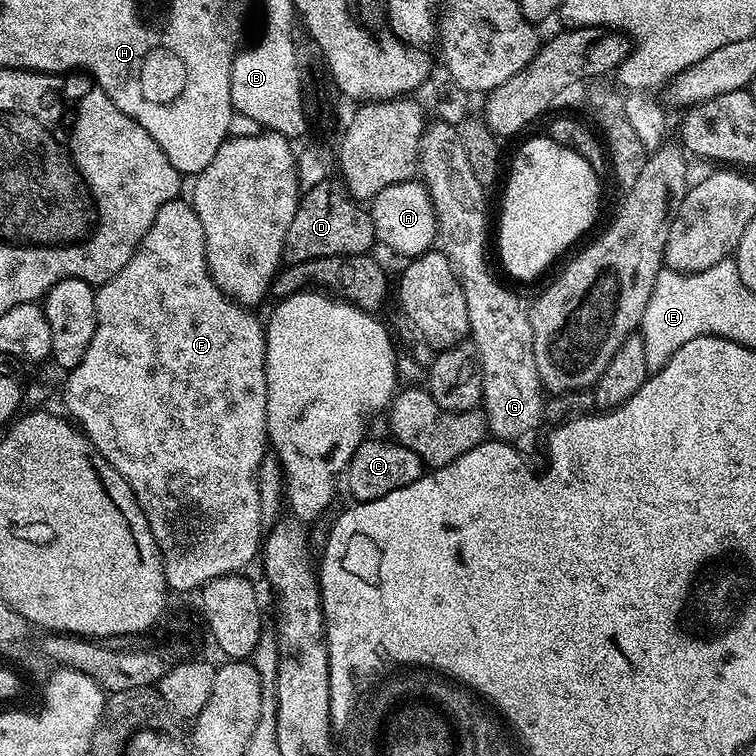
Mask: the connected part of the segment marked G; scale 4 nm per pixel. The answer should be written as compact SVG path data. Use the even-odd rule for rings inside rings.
M432 122L424 129L423 136L420 137L420 159L418 161L419 179L428 187L428 193L432 199L432 205L436 211L436 230L438 233L439 243L442 245L442 251L452 264L452 268L456 271L456 276L460 279L460 285L464 291L466 298L466 310L468 311L468 330L470 333L471 343L476 345L478 350L478 358L480 359L480 369L484 371L484 398L482 401L483 411L488 417L488 431L497 440L503 440L517 449L532 448L536 444L536 431L540 428L540 423L545 423L544 403L546 401L546 392L540 382L538 374L538 366L534 362L534 330L532 329L532 318L527 307L520 305L520 300L508 288L503 288L498 281L492 277L492 272L488 269L488 264L484 261L484 243L488 240L488 208L484 205L485 185L478 182L478 178L474 178L474 166L470 166L470 158L466 158L466 146L462 146L462 138L459 131L451 124L441 124Z

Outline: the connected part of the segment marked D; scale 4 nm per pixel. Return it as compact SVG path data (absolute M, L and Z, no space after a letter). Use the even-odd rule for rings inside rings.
M329 178L301 195L298 210L294 210L294 222L290 222L290 230L286 230L284 260L300 264L315 256L368 254L373 251L372 244L376 243L371 211L361 201L352 198L343 179Z

